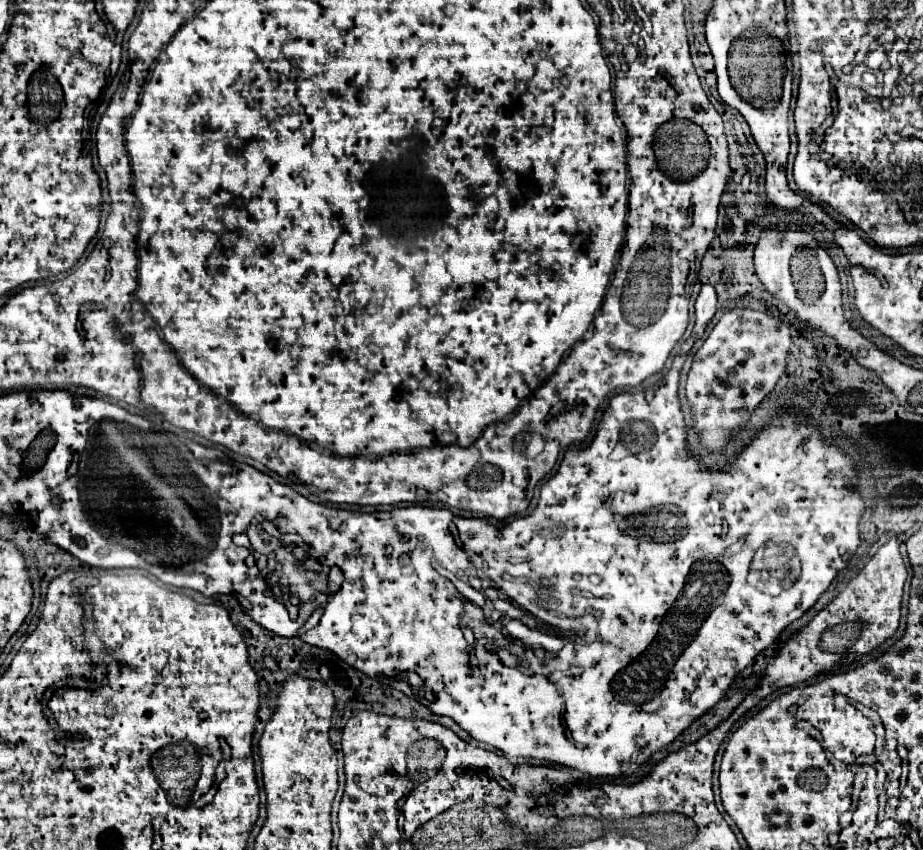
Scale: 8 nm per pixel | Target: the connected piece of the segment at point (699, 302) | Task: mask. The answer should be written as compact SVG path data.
M706 284L706 286L702 286L695 301L696 321L693 331L697 337L703 336L706 324L712 320L714 314L716 314L716 290Z

